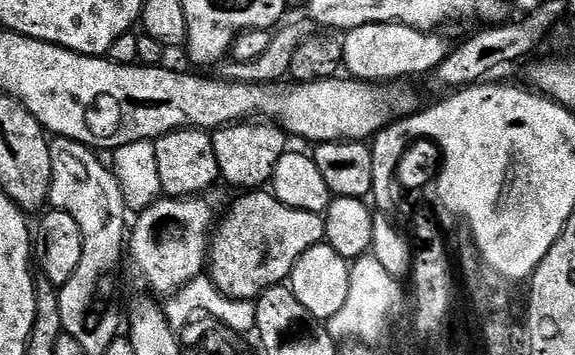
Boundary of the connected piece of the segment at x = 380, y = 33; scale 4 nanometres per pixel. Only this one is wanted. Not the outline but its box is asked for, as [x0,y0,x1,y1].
[343,24,450,82]

